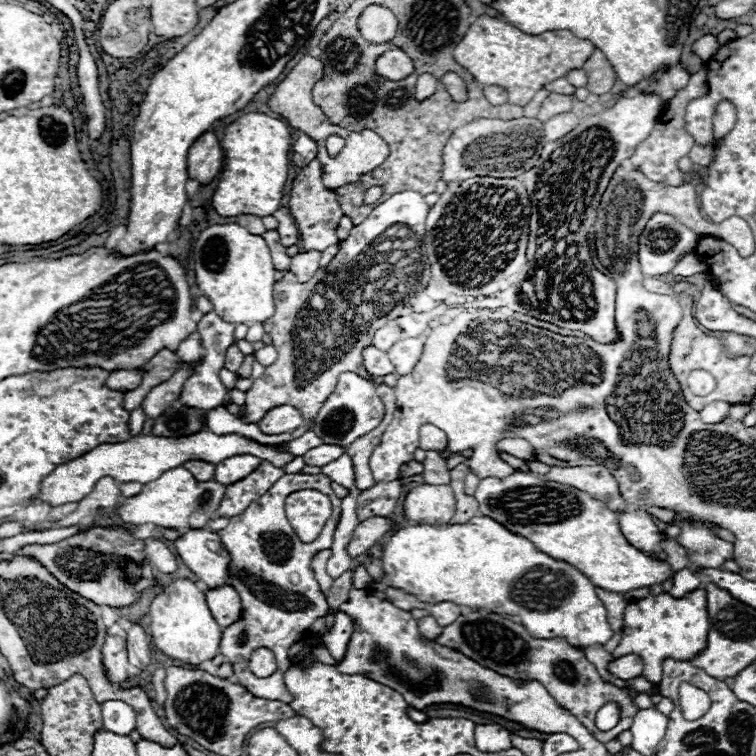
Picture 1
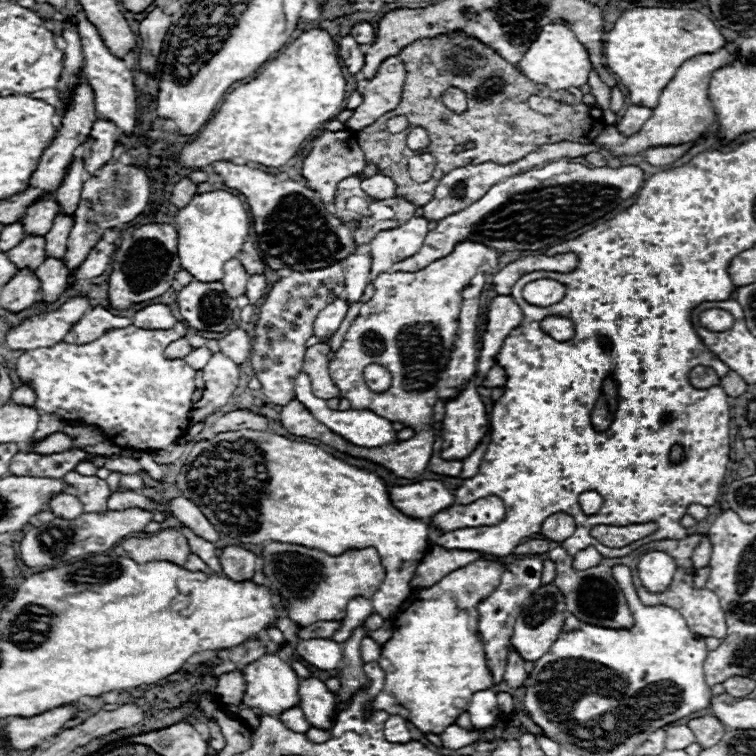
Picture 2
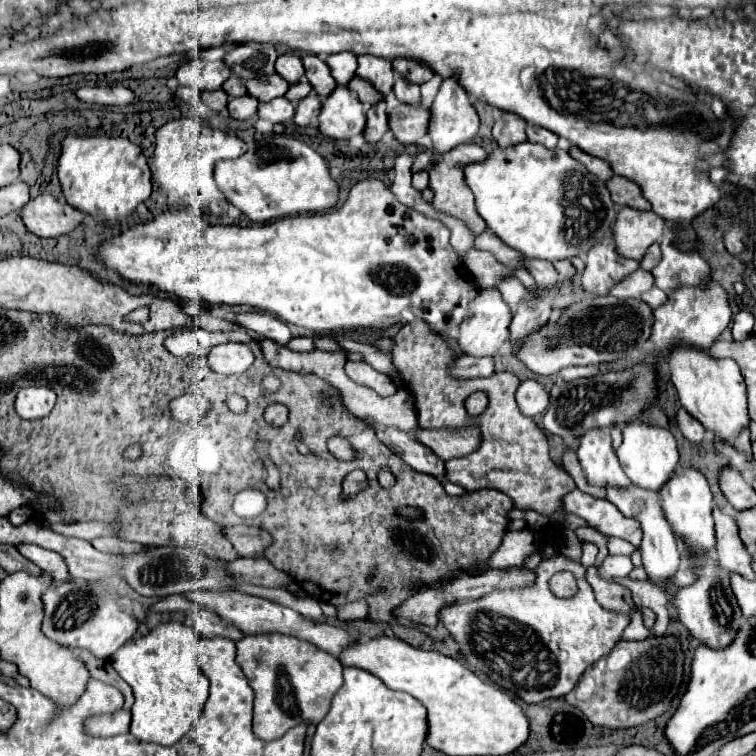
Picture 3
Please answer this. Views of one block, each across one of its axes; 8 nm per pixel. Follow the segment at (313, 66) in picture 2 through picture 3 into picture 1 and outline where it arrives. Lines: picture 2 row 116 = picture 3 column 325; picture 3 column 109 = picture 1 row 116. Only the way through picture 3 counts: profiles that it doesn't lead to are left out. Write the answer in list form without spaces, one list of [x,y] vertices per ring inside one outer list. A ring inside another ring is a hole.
[[[250,112],[234,120],[222,138],[224,170],[218,176],[218,186],[212,196],[212,208],[220,216],[272,216],[282,202],[284,184],[288,180],[288,152],[292,144],[290,128],[286,122],[266,114]]]

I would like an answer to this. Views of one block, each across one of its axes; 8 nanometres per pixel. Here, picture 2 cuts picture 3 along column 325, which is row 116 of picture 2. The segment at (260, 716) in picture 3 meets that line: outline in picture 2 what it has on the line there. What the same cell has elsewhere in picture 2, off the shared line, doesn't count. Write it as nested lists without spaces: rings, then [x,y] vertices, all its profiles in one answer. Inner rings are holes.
[[[726,46],[720,52],[694,56],[692,60],[686,60],[676,70],[676,76],[666,84],[664,92],[660,94],[658,106],[652,110],[652,118],[644,122],[640,132],[632,136],[624,136],[616,130],[616,126],[606,126],[604,132],[594,140],[594,144],[604,146],[614,156],[634,156],[654,146],[676,146],[676,144],[686,144],[686,142],[696,140],[708,130],[708,126],[716,122],[716,112],[708,98],[708,86],[712,80],[712,72],[716,72],[718,68],[726,64],[732,64],[734,60],[736,60],[736,54],[730,52]]]

